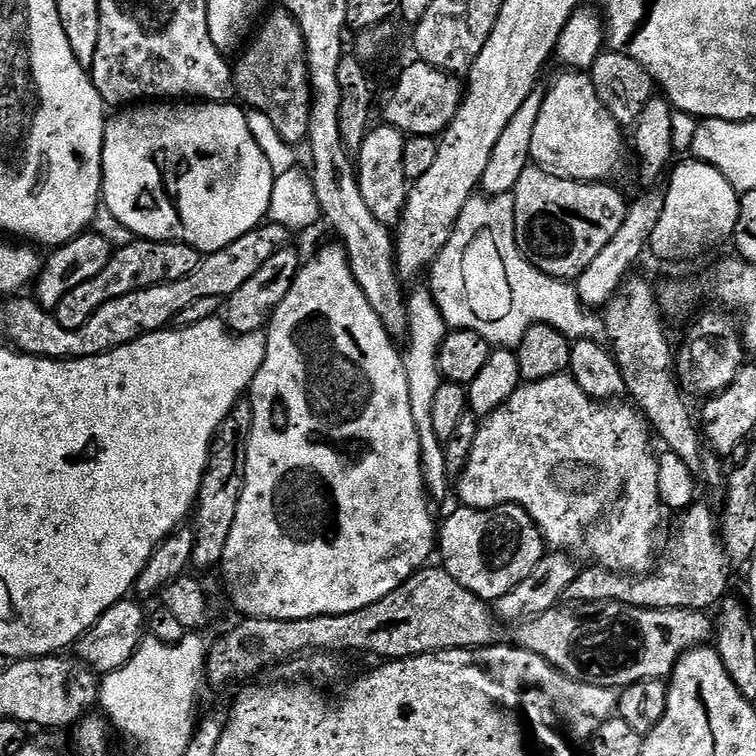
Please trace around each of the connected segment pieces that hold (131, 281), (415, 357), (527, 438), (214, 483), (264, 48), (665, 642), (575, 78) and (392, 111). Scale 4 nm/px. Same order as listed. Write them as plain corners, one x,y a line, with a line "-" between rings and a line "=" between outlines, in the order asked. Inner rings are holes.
132,238
129,241
129,244
124,244
121,248
119,245
113,251
110,262
106,266
106,270
102,270
102,274
90,278
90,282
82,282
82,286
74,286
74,290
70,290
70,294
66,294
66,298
62,298
60,305
54,309
54,315
58,318
58,322
62,326
66,326
66,330
78,330
78,326
86,326
86,322
90,322
90,318
94,314
94,310
98,310
98,306
106,306
106,302
110,302
114,298
122,298
122,294
130,294
134,290
142,290
155,284
165,284
186,278
186,274
195,270
202,259
202,253
198,249
175,240
=
424,286
407,297
408,302
408,352
403,353
406,378
410,382
410,410
414,414
414,422
420,439
420,457
426,477
426,487
431,499
444,500
448,496
448,480
450,474
446,470
446,454
444,444
434,431
434,397
438,394
438,386
442,382
440,375
440,351
450,331
442,318
442,310
438,310
438,302
432,296
431,287
=
571,375
533,384
524,382
507,404
481,423
466,470
458,476
459,503
478,509
518,504
534,518
553,549
573,550
582,547
585,540
589,550
600,559
597,561
617,566
628,574
644,574
653,565
656,531
666,515
658,494
658,456
655,451
652,453
652,440
654,444
648,421
635,407
624,402
601,406
589,398
-
611,504
612,520
600,520
=
241,402
232,407
232,412
222,422
212,439
212,449
208,455
208,469
204,472
204,481
200,487
200,499
194,509
194,554
191,567
219,569
226,554
226,538
234,526
238,514
238,502
246,482
246,450
254,426
254,414
251,403
=
277,10
265,18
252,45
241,54
240,61
234,64
234,92
237,97
241,96
239,99
253,113
274,122
274,130
278,130
278,134
282,134
288,144
296,145
307,140
312,109
312,83
308,77
306,42
298,22
290,13
=
618,600
589,604
568,602
546,610
533,620
523,621
515,632
515,643
519,647
538,654
571,680
593,684
599,688
623,690
634,682
671,677
681,656
685,656
692,648
707,645
713,639
714,620
707,611
695,612
689,608
639,608
=
564,70
561,73
544,92
542,110
534,125
534,142
530,142
531,163
555,176
564,176
567,180
607,181
608,175
619,166
620,159
624,156
624,136
620,133
623,132
622,125
612,117
610,110
606,110
606,106
602,106
592,85
591,75
580,70
=
417,59
413,64
408,64
400,72
400,77
396,80
396,85
388,92
388,97
384,100
384,120
383,123
390,128
397,128
404,133
405,137
431,136
439,137
454,122
454,114
458,114
460,105
464,102
465,85
459,75
443,72
426,62

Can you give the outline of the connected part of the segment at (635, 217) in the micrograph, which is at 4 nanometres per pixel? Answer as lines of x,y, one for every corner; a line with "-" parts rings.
652,192
649,196
642,197
637,204
633,203
629,207
626,222
622,222
622,230
618,230
618,234
612,239
610,246
606,246
606,250
602,250
602,254
598,254
598,258
594,258
594,262
590,262
590,266
586,266
586,270
582,270
582,274
577,276
574,281
576,292
580,296
580,303
584,307
593,310
603,309
620,291
621,284
633,271
631,268
636,259
643,252
645,254
649,251
649,240
654,233
659,216
662,214
663,204
663,195
660,192

